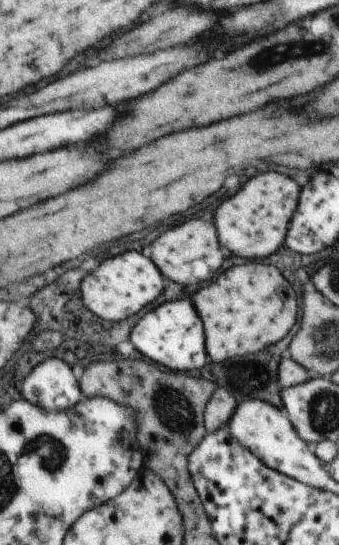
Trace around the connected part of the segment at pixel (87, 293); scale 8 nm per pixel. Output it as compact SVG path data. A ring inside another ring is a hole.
M135 250L105 260L83 280L82 296L86 309L101 319L117 322L149 308L163 294L166 286L165 276L153 262L151 257L147 258Z

